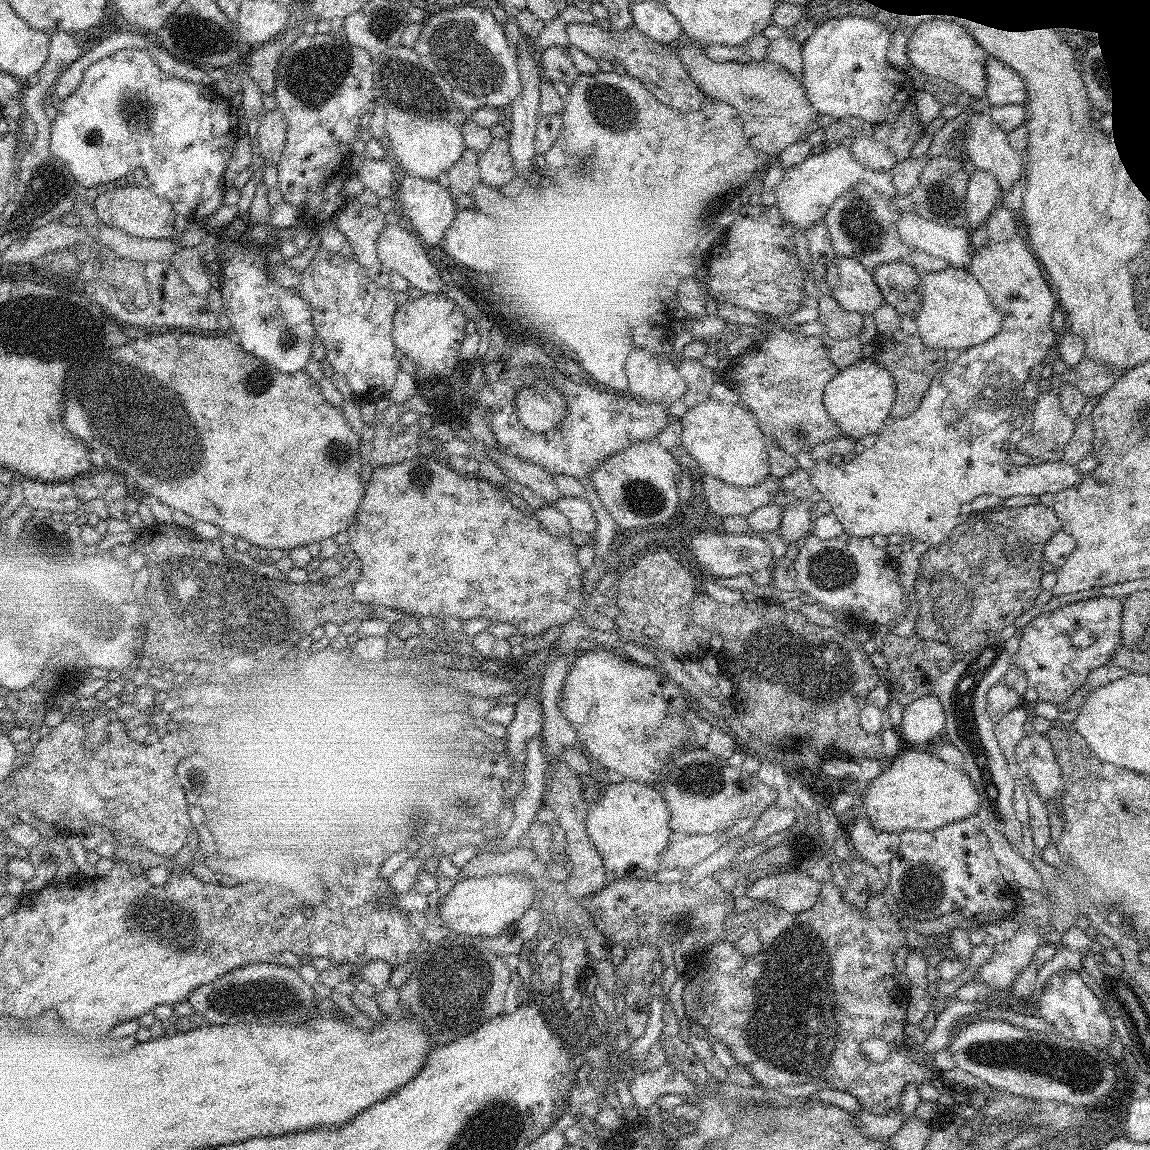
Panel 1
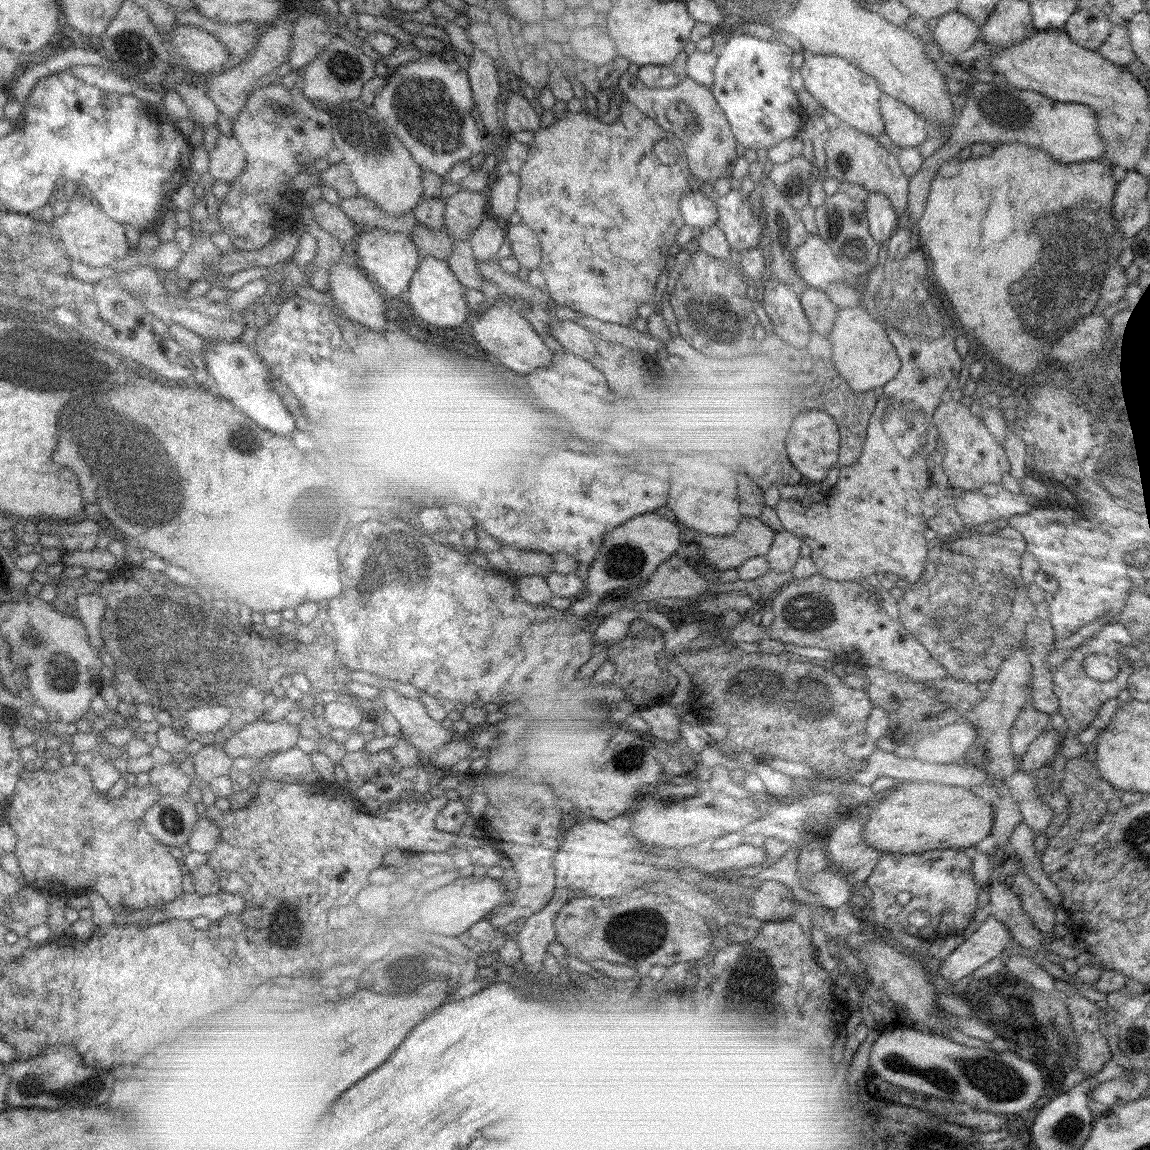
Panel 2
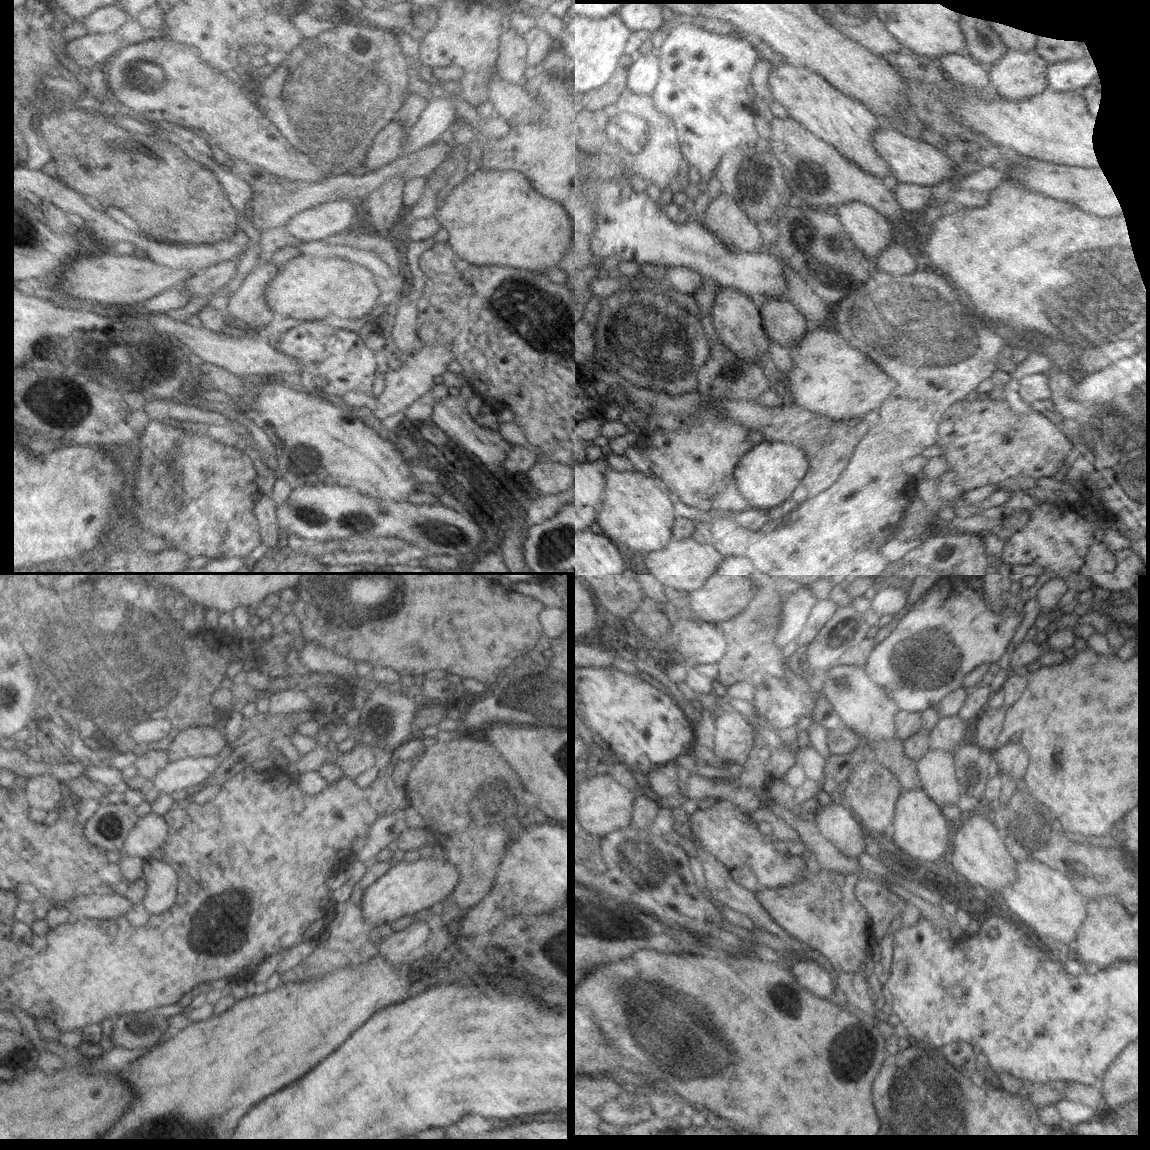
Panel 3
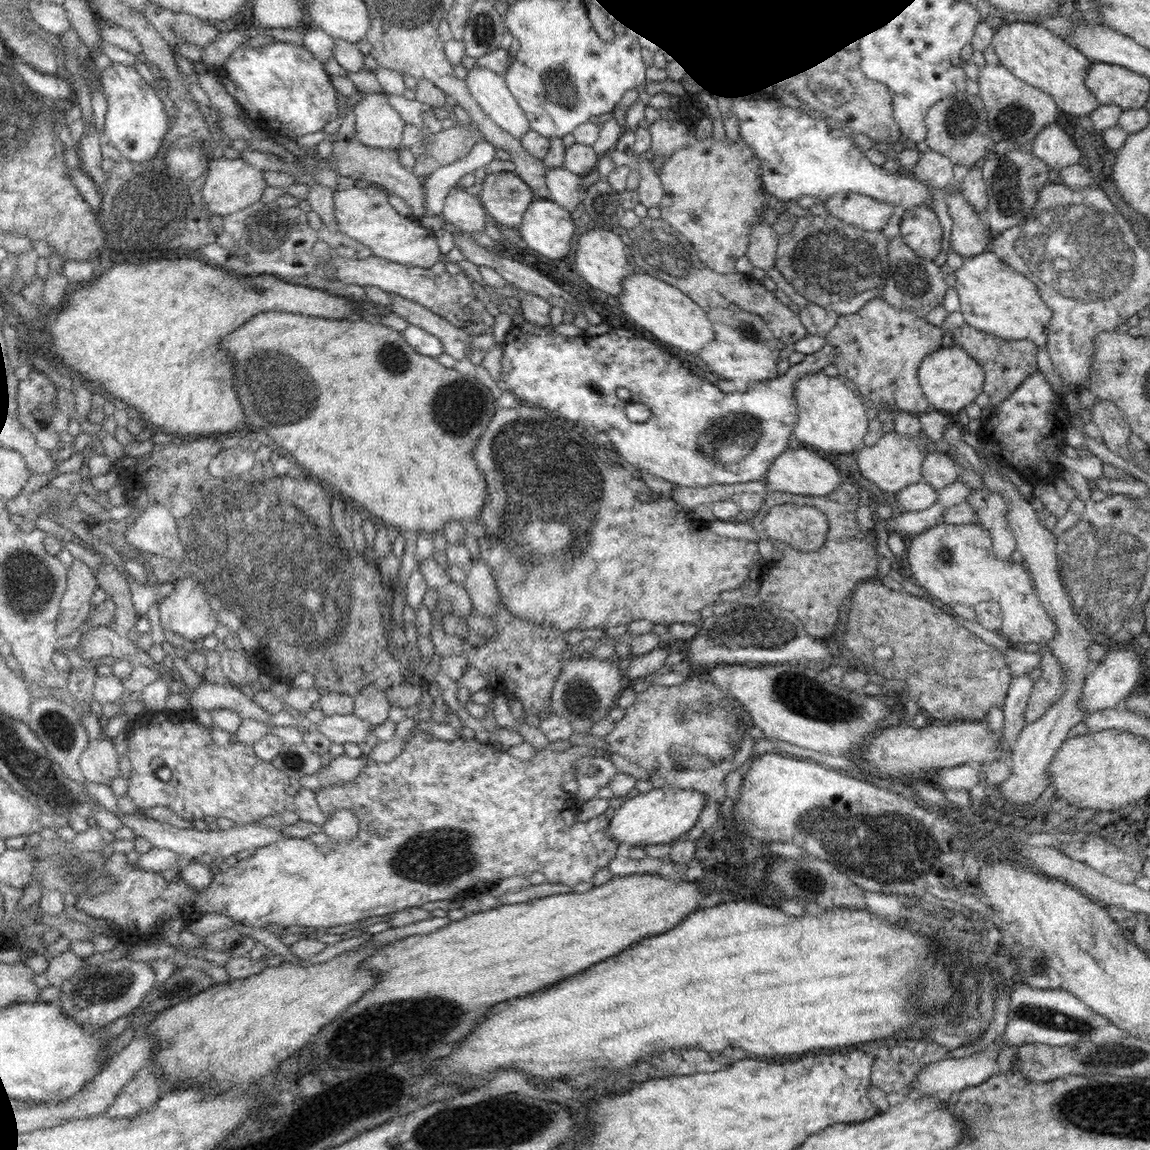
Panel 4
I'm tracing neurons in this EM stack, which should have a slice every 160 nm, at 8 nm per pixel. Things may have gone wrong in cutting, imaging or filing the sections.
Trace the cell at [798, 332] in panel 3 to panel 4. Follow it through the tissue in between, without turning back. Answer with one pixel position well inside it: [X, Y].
[969, 236]

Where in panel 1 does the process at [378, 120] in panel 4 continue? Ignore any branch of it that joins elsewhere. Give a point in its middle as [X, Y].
[270, 134]

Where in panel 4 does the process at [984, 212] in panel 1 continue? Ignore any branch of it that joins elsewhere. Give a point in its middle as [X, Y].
[1054, 149]

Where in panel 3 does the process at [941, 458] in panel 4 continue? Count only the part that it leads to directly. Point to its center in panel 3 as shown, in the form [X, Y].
[733, 570]

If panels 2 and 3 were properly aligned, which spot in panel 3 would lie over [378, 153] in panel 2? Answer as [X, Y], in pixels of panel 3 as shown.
[868, 708]

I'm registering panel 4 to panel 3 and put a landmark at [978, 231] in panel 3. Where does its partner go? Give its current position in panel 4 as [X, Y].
[1148, 155]

